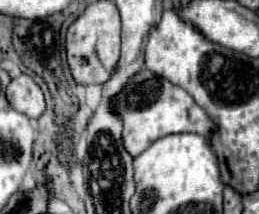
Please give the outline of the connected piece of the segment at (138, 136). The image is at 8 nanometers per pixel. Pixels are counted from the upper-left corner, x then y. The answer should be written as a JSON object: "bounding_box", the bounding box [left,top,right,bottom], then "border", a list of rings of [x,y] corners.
{"bounding_box":[113,69,213,157],"border":[[[141,69],[129,79],[129,85],[117,97],[113,97],[113,111],[121,117],[123,131],[121,131],[121,141],[131,157],[137,157],[143,153],[153,141],[171,135],[171,133],[197,133],[203,137],[209,137],[213,133],[213,123],[207,117],[207,113],[193,101],[193,97],[169,83],[163,77],[157,77],[155,73]]]}

